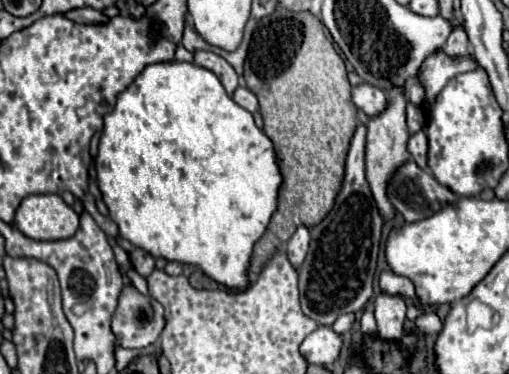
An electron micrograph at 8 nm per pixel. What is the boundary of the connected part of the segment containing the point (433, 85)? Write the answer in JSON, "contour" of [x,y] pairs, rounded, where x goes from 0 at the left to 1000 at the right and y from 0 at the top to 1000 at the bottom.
{"contour":[[[868,134],[853,150],[845,150],[833,171],[829,171],[829,193],[825,193],[825,219],[833,225],[837,241],[837,267],[833,283],[841,283],[841,273],[849,273],[857,262],[857,251],[876,230],[876,219],[884,209],[892,209],[904,193],[919,193],[931,187],[939,171],[931,155],[904,155],[904,160],[884,160]]]}

